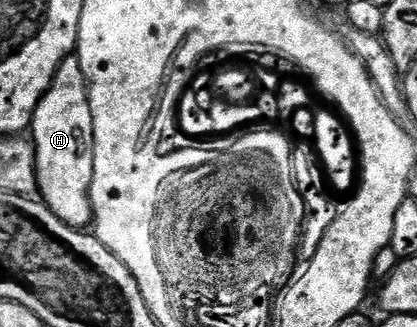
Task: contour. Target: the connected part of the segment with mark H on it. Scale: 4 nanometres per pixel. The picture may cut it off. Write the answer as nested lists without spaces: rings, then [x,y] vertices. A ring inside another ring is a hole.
[[[76,56],[64,59],[54,82],[40,100],[32,123],[32,141],[36,152],[38,194],[46,207],[75,228],[93,223],[94,209],[90,203],[94,171],[94,129],[90,107],[90,86],[84,68]]]

